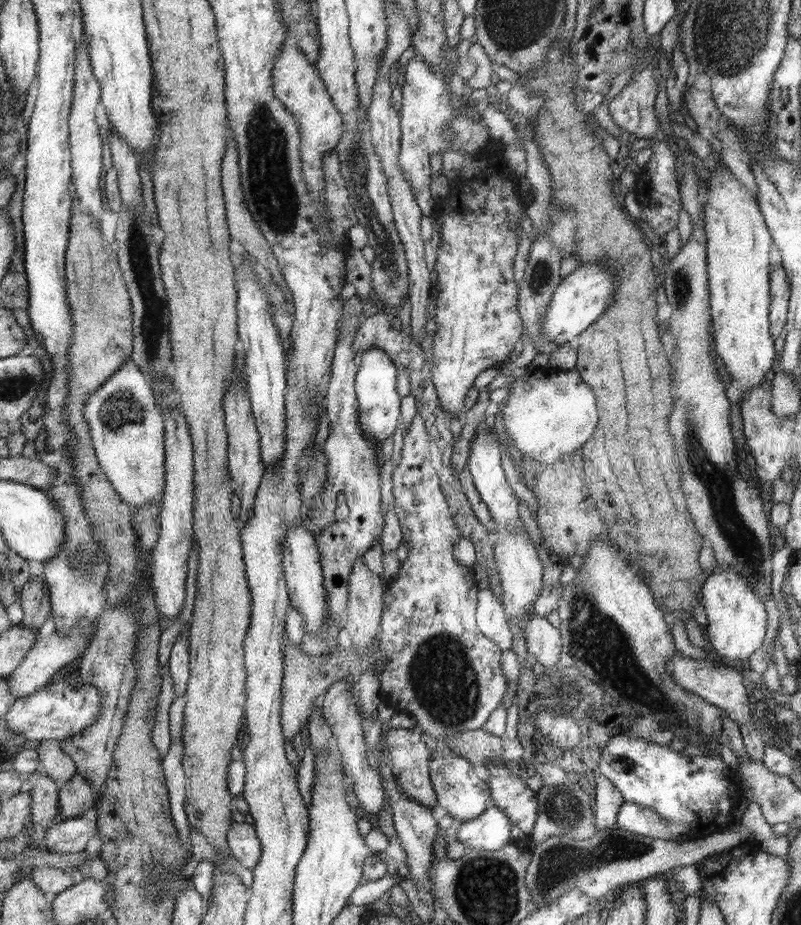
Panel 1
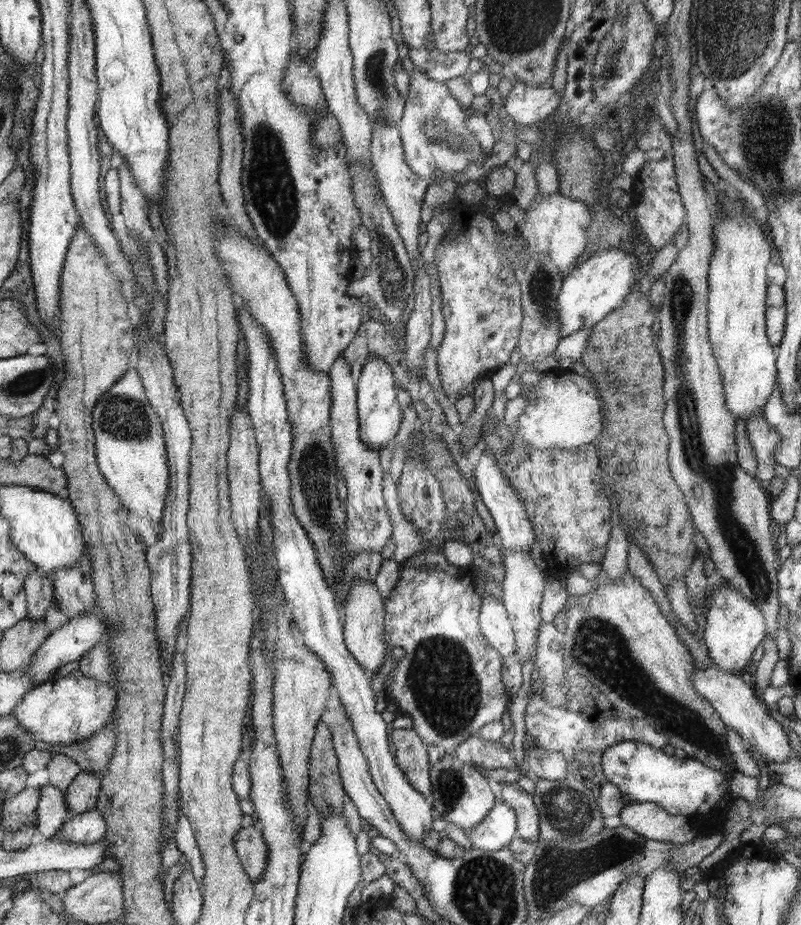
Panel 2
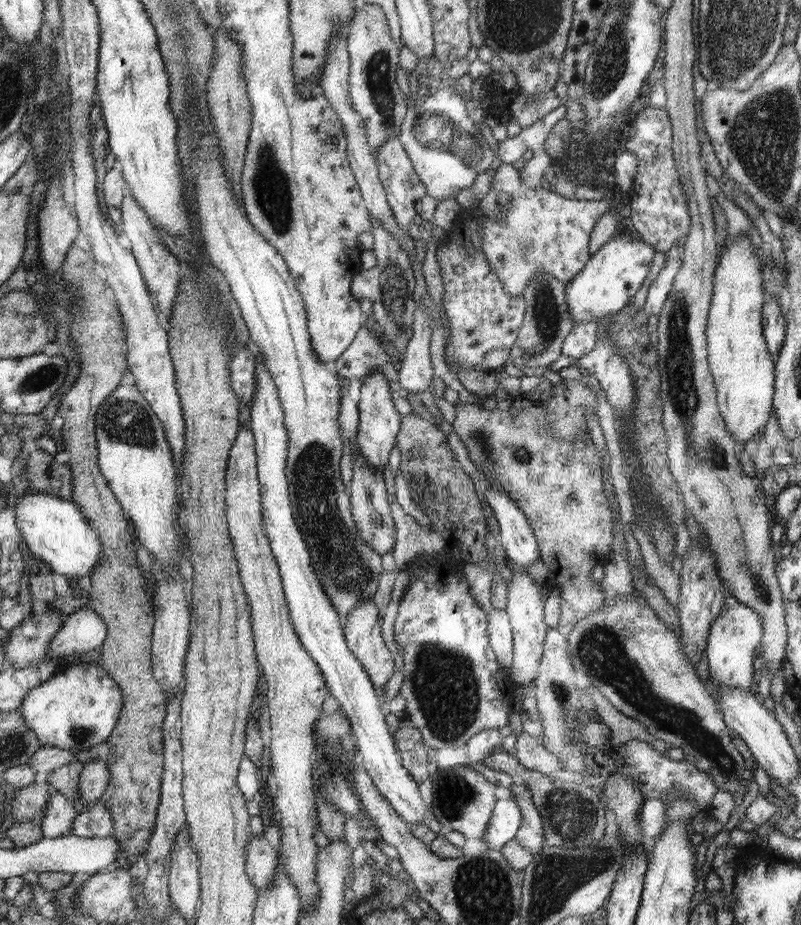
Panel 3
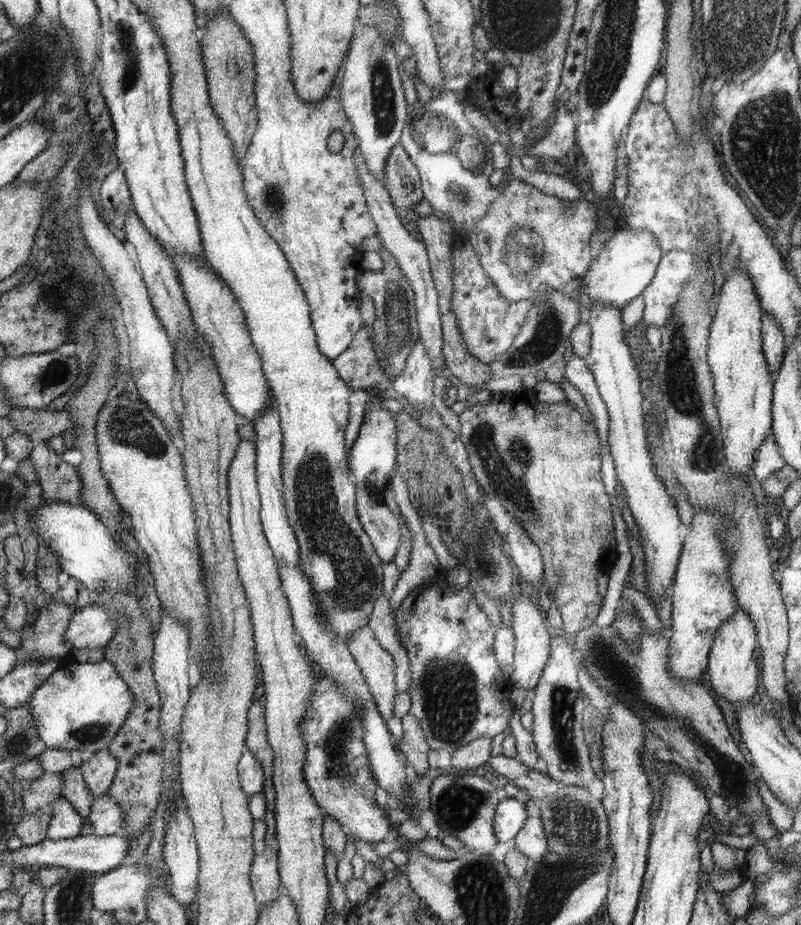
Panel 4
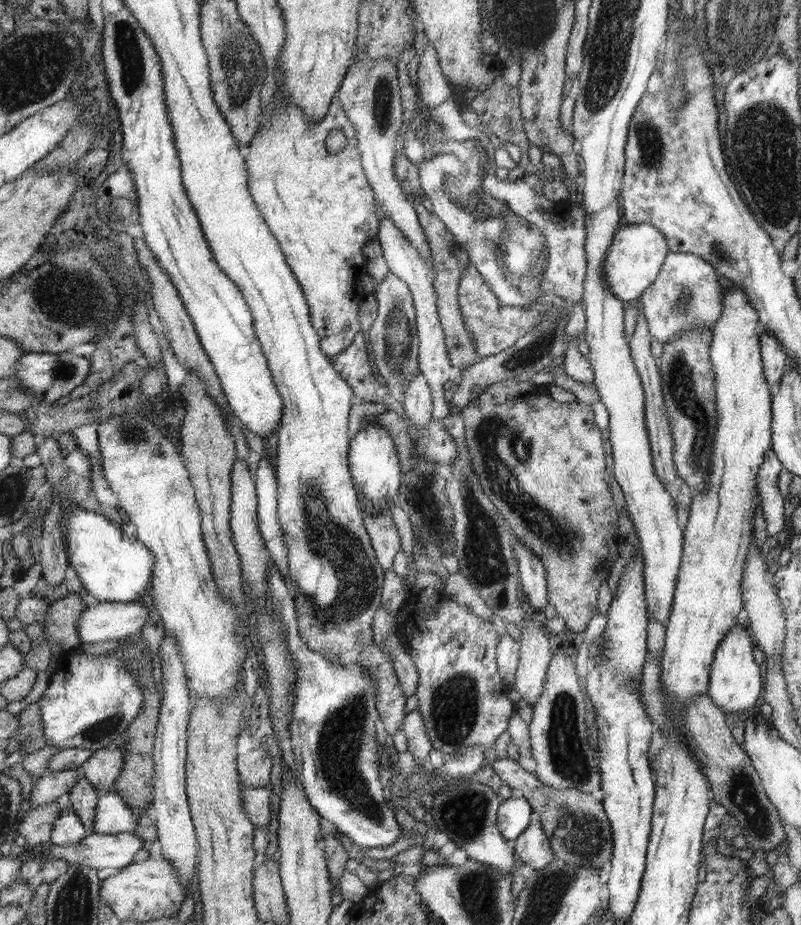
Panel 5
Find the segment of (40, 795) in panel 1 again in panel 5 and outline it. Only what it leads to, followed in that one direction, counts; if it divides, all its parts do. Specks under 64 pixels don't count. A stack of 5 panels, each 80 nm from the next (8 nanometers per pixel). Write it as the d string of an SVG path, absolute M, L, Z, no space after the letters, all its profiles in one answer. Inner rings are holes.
M71 806L60 807L60 816L54 821L49 843L56 846L78 846L89 835L88 829Z

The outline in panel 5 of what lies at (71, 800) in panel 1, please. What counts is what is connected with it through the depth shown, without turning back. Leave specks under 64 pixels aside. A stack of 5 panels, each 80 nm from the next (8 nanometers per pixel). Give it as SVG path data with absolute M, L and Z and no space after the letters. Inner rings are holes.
M117 744L94 751L80 767L82 777L94 786L98 793L112 790L124 766L124 751Z

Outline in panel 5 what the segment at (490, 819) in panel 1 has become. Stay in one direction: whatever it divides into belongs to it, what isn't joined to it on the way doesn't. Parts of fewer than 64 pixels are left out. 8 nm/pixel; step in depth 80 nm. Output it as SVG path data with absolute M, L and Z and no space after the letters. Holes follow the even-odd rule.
M519 794L502 800L497 810L497 827L506 841L518 839L529 827L532 805Z

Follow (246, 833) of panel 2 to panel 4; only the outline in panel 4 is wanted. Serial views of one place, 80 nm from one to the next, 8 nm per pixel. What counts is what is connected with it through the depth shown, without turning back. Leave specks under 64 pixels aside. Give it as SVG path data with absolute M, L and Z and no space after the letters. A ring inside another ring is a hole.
M266 846L258 858L253 860L253 870L250 872L253 879L254 892L257 893L259 903L269 904L279 894L282 888L279 877L277 851Z

